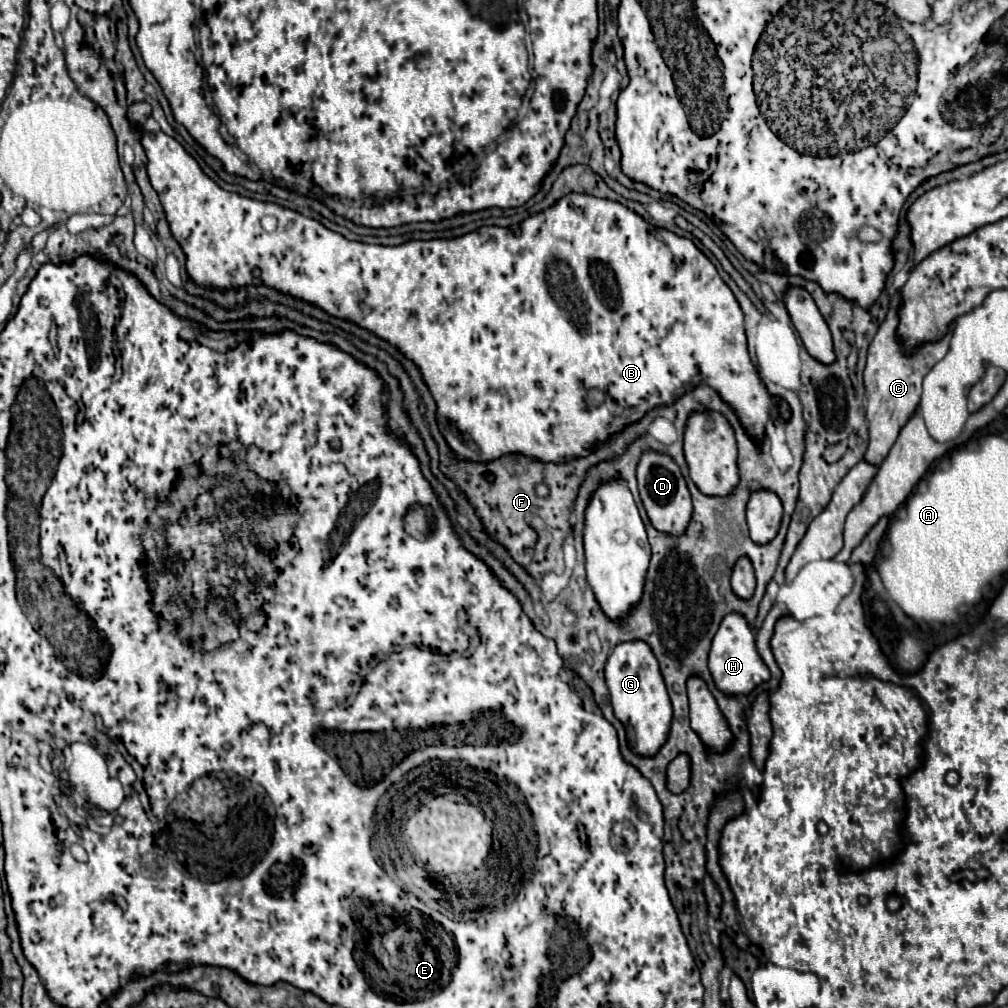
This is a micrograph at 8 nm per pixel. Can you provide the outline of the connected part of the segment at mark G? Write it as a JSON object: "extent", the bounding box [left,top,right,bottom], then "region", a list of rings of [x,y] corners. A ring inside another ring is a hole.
{"extent":[604,640,672,756],"region":[[[644,640],[620,642],[610,652],[604,670],[606,670],[606,684],[610,688],[610,702],[616,718],[626,728],[630,748],[636,754],[652,756],[652,752],[656,752],[656,748],[664,744],[672,720],[672,704],[652,648]]]}

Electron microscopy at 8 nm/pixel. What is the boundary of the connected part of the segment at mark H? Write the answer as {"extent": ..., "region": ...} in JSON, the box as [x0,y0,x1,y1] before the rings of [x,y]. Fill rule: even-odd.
{"extent":[710,612,770,696],"region":[[[730,612],[722,618],[720,628],[718,628],[718,632],[712,640],[712,648],[710,648],[710,672],[712,672],[716,686],[724,694],[730,694],[730,696],[748,694],[748,692],[752,692],[754,686],[758,686],[760,682],[766,682],[770,678],[770,670],[762,662],[762,658],[756,650],[754,632],[742,614]]]}

